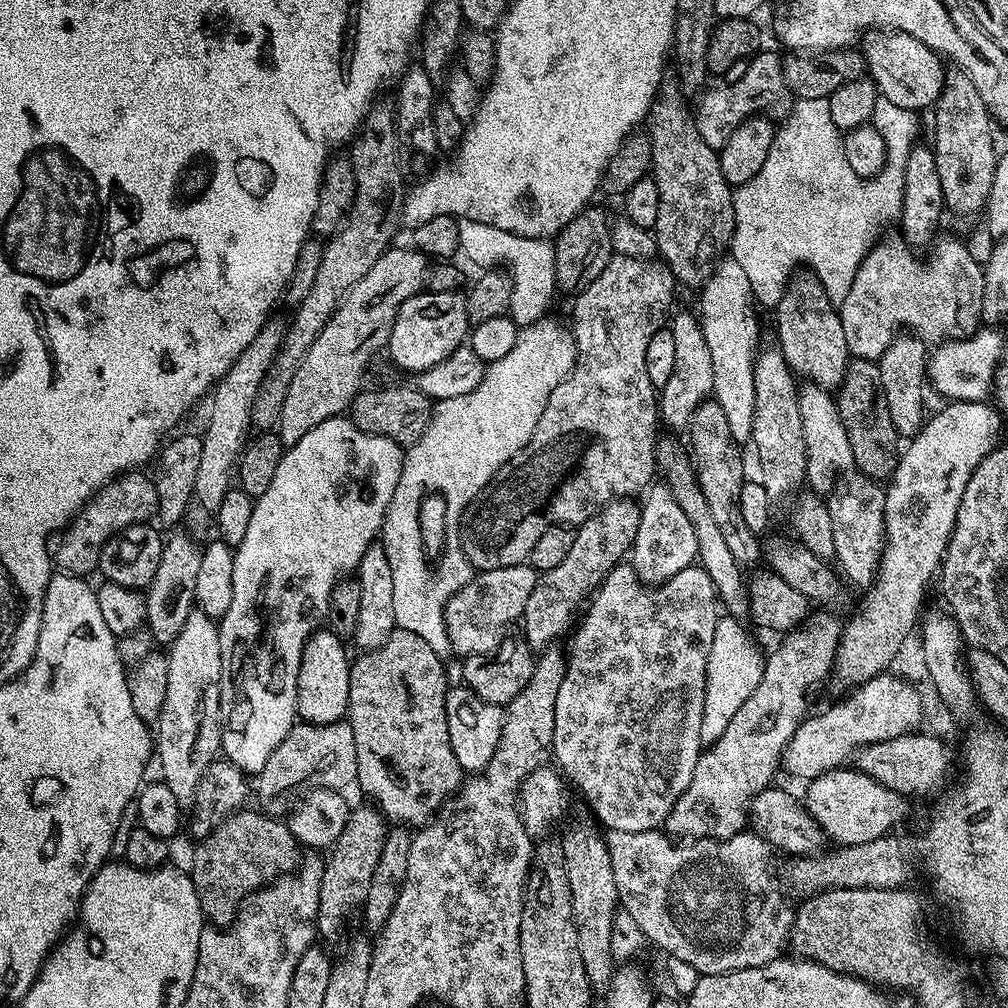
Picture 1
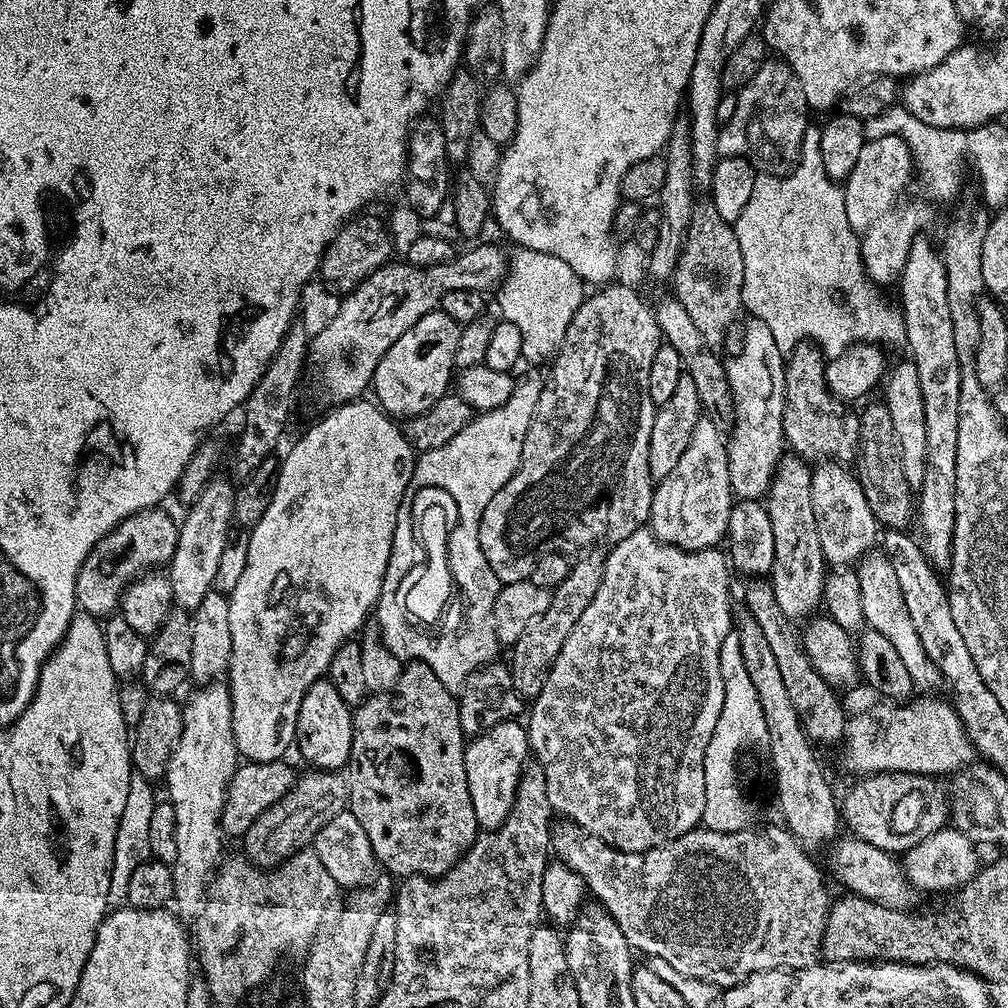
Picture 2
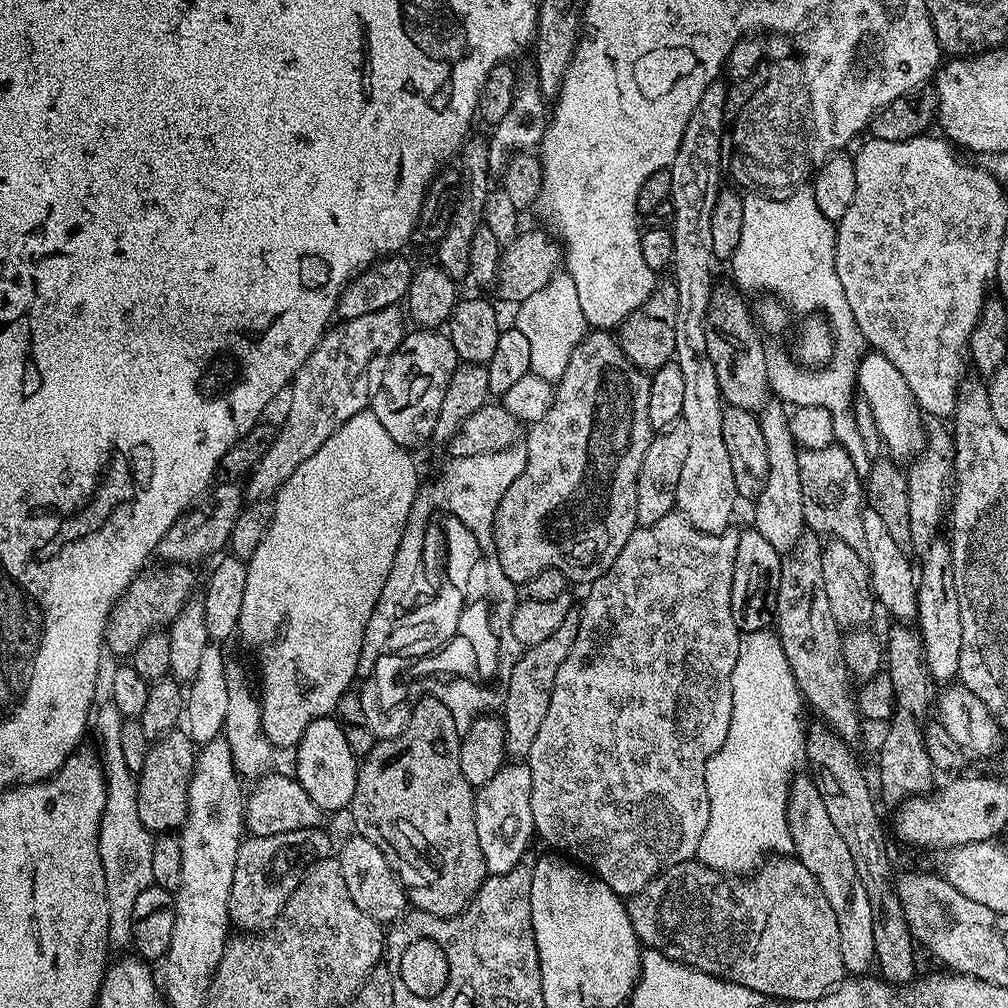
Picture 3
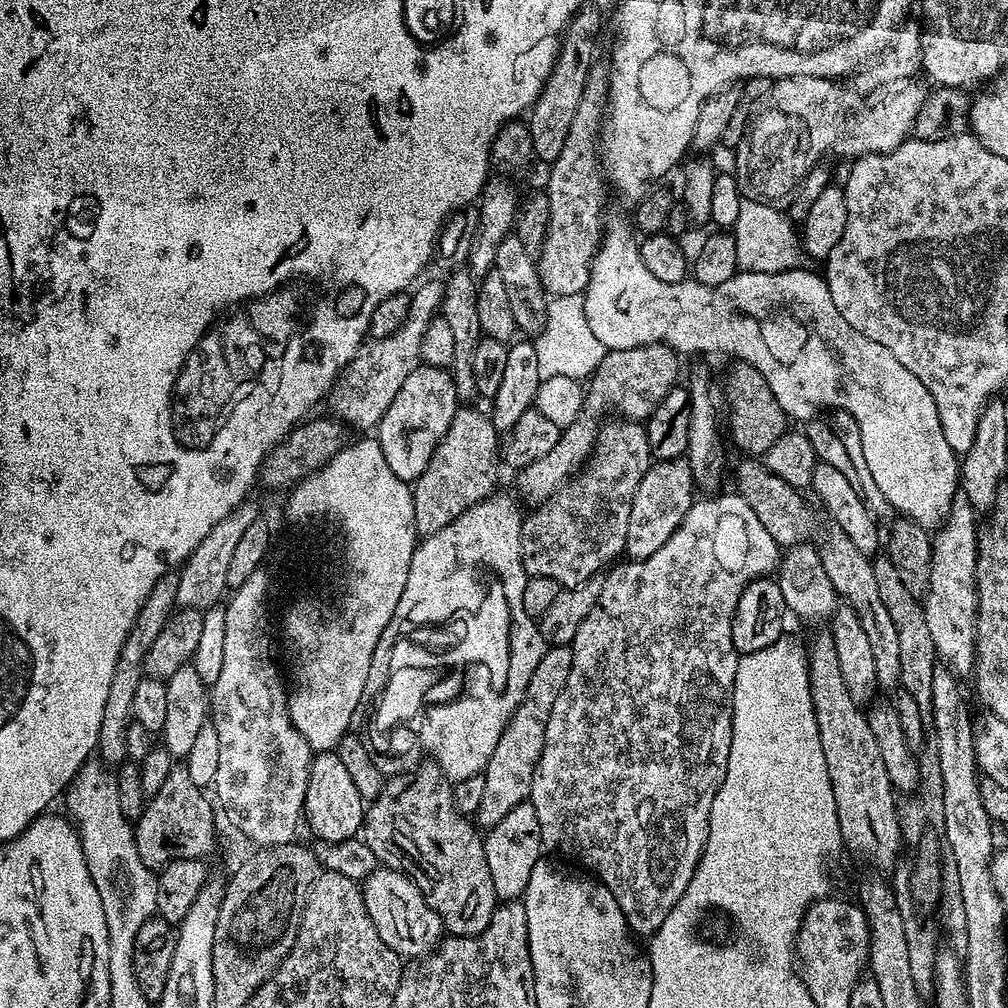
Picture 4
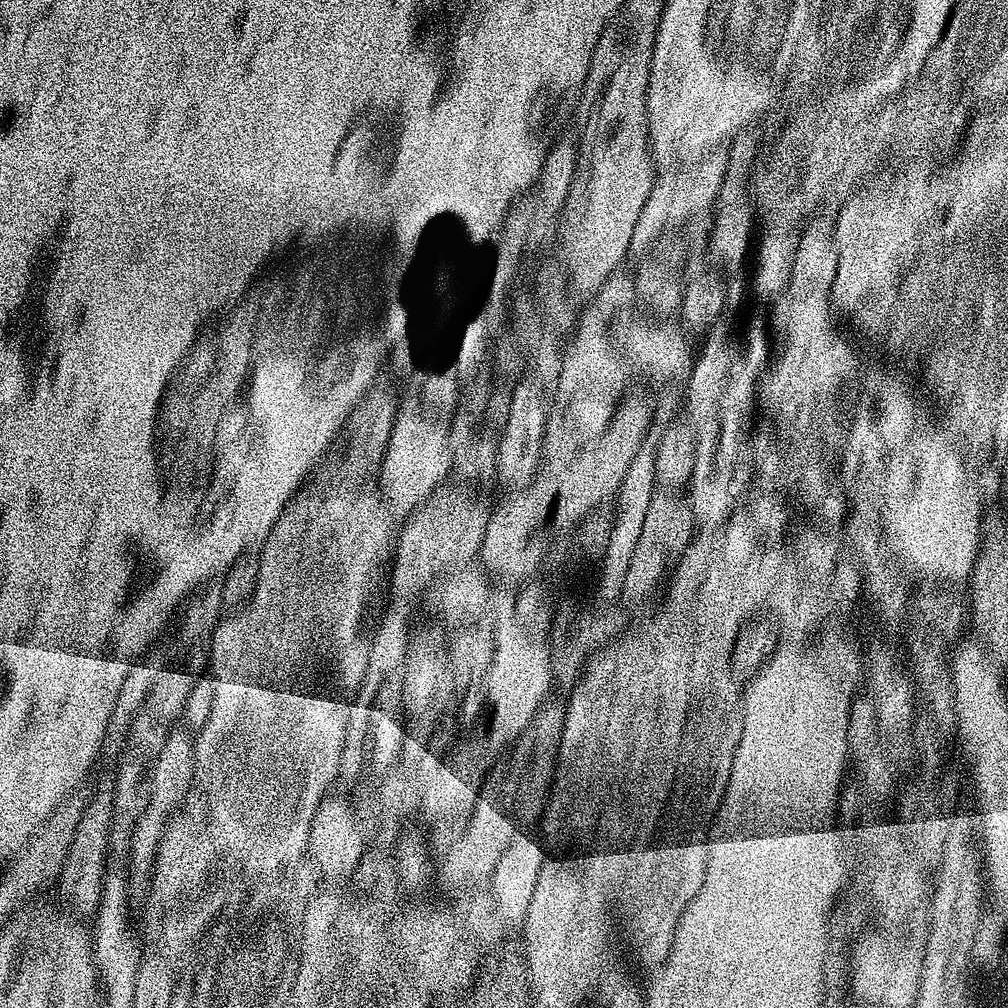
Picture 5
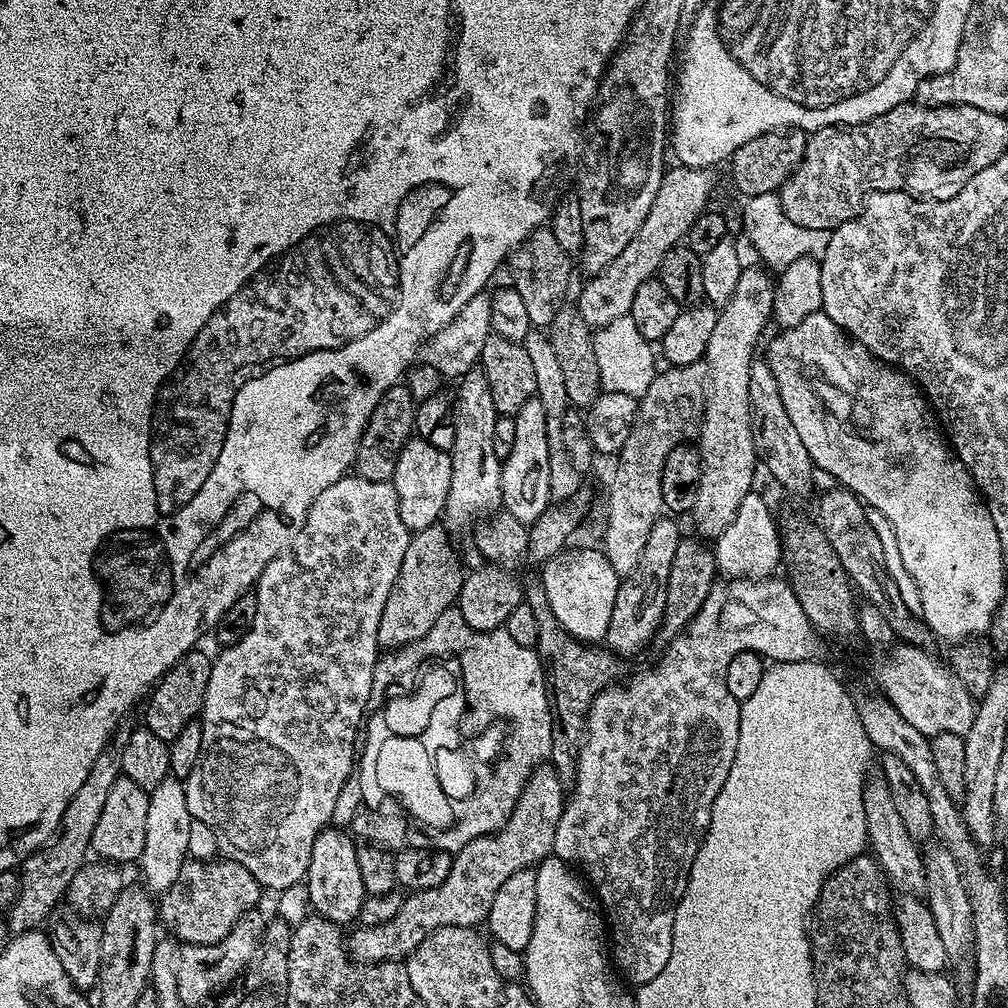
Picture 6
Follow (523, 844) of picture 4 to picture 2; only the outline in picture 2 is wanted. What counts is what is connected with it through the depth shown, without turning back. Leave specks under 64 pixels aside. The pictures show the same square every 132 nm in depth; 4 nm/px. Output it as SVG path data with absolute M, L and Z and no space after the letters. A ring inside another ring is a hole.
M519 719L507 720L502 722L498 726L494 726L490 730L486 730L480 736L473 736L464 745L464 761L466 762L466 782L470 786L470 802L474 802L474 818L476 819L477 825L481 829L491 830L494 828L500 828L502 822L506 822L506 818L510 814L510 810L514 806L518 793L521 791L520 780L522 784L522 777L524 776L524 765L529 763L530 760L530 749L528 747L528 729Z

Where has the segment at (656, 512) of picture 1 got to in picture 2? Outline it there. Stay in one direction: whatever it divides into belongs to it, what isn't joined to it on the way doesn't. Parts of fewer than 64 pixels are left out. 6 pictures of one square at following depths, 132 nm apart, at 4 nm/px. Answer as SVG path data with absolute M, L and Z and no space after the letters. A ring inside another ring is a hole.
M702 418L694 426L690 446L678 458L678 466L653 487L648 524L663 544L673 544L688 552L714 548L727 537L733 503L725 433L714 421Z

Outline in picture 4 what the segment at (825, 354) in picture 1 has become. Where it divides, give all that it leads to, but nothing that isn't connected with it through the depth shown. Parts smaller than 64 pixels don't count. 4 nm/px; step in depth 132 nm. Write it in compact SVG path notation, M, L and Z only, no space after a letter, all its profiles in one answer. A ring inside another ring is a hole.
M832 530L825 538L824 545L819 545L818 551L822 566L826 566L826 578L830 578L843 603L854 610L862 624L863 633L870 642L877 685L881 689L899 689L902 661L898 658L898 630L894 630L894 622L890 622L890 610L886 610L886 605L878 594L878 582L874 579L869 553L858 550L858 546L854 546L854 542L850 542L850 538L846 538L846 534L839 530Z

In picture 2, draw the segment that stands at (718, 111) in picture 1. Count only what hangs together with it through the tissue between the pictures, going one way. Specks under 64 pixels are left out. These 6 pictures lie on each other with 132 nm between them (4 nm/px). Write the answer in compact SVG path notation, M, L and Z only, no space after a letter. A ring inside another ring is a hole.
M769 58L764 61L762 70L758 70L758 74L754 74L748 85L739 89L735 96L732 117L720 124L717 157L743 156L772 174L784 174L795 168L804 135L810 127L810 109L798 74L794 74L784 60Z

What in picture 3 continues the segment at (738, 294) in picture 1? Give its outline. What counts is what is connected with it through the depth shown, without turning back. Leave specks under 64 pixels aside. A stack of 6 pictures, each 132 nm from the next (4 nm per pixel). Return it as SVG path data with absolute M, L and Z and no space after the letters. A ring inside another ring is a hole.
M772 398L760 409L758 419L762 426L762 438L766 440L766 458L768 473L760 495L755 497L756 521L755 529L774 546L781 554L792 551L800 537L805 535L806 525L802 514L802 481L798 478L798 458L800 452L792 439L792 431L788 425L790 412L781 401Z

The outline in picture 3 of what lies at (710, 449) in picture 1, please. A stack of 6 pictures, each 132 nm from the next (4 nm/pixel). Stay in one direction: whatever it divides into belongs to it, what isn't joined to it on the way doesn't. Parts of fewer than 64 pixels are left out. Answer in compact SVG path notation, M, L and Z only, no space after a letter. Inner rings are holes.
M816 722L816 725L807 729L804 737L804 760L808 764L807 771L813 784L818 786L818 794L822 794L822 802L826 802L826 811L838 830L838 834L846 841L850 853L850 859L854 867L858 869L858 878L862 878L862 887L866 894L870 894L870 915L874 921L874 950L876 951L875 963L880 964L879 975L887 983L893 986L911 984L917 979L916 952L912 931L906 922L906 914L902 910L902 902L896 893L894 883L894 871L892 872L892 860L888 857L888 840L884 837L884 824L880 821L880 812L876 809L877 797L873 790L867 785L865 769L860 768L856 762L856 756L851 752L849 741L842 739L836 732L833 732L827 724Z

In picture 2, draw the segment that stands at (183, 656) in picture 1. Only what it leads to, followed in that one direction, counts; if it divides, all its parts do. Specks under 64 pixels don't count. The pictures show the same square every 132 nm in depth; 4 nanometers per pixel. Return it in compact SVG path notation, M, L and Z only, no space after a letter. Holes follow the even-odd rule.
M223 679L201 683L182 704L182 732L170 754L166 781L167 803L174 806L178 858L170 865L174 878L172 900L181 917L195 918L204 905L208 881L221 859L220 815L227 788L238 767L232 729L232 699Z

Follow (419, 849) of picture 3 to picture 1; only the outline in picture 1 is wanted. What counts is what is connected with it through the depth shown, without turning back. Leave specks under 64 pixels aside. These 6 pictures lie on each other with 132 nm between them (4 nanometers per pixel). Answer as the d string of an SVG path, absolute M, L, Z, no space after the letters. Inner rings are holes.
M396 628L389 632L383 644L365 651L360 657L353 659L350 664L350 698L348 699L348 710L346 722L352 728L354 734L354 750L358 770L356 771L355 783L369 796L367 798L389 821L400 826L407 826L412 830L419 830L429 823L445 807L446 801L461 787L462 769L458 758L454 758L454 746L450 746L450 726L446 726L446 694L450 687L448 676L444 673L444 664L441 653L430 650L429 644L418 634L410 634L406 630Z

